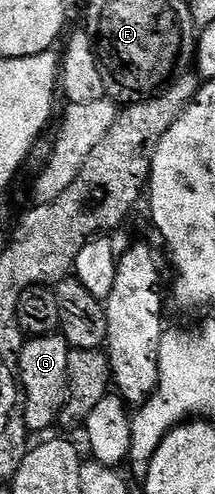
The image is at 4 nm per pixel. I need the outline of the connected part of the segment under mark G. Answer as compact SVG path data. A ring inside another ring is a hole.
M58 333L44 337L30 337L18 356L18 380L22 382L22 395L26 398L26 428L37 435L59 424L62 408L66 405L66 380L70 345Z

